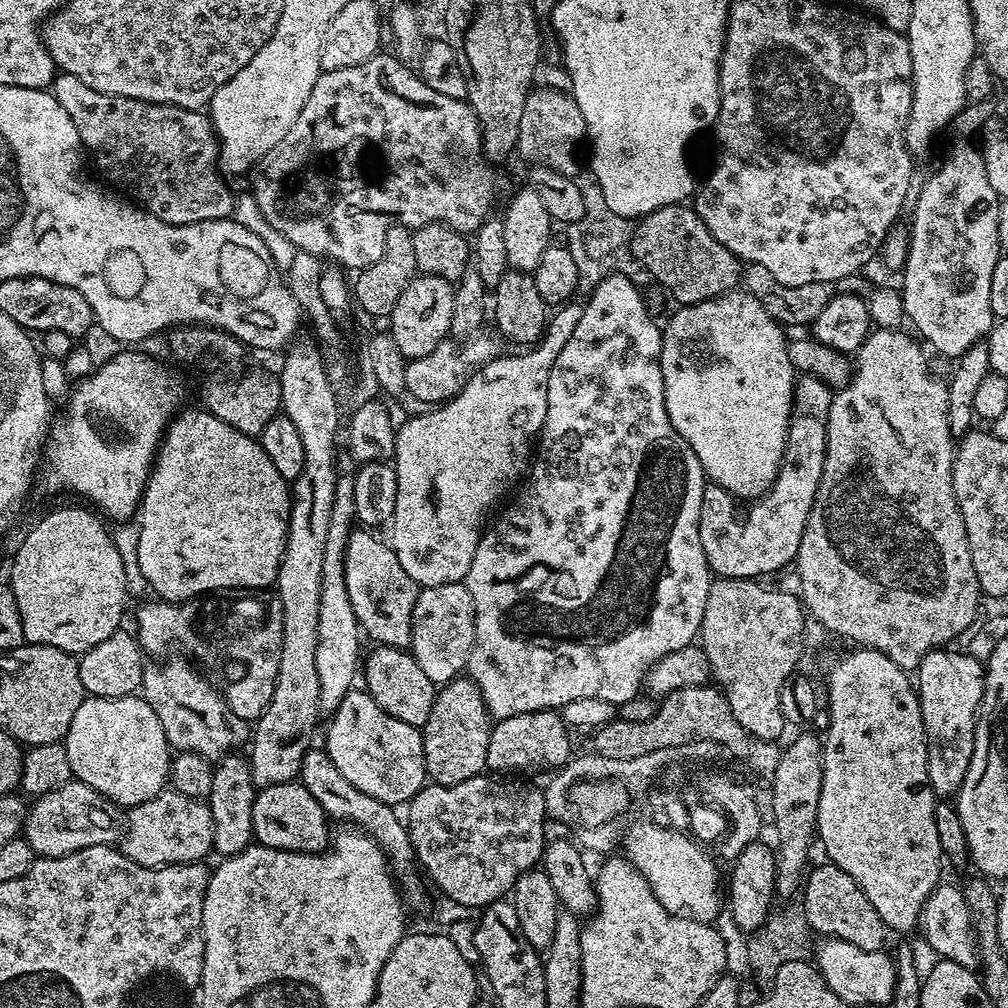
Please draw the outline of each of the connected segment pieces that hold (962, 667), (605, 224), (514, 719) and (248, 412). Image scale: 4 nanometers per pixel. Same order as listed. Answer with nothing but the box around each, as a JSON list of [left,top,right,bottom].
[[918,647,985,798],[564,176,640,294],[486,710,571,774],[167,324,281,438]]

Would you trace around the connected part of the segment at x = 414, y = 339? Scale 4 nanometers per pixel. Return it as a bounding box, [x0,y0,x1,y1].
[386,274,455,361]

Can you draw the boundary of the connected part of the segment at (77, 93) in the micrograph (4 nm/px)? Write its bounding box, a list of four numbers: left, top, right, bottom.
[50,72,234,224]

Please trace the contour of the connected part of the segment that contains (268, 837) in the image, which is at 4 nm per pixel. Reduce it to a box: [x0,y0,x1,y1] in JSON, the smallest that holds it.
[252,782,330,852]

